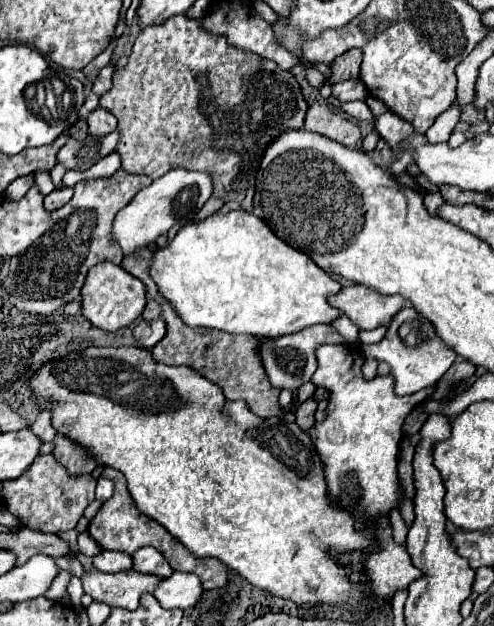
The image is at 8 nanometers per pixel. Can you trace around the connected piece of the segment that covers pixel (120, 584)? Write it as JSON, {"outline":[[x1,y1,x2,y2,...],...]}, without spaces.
{"outline":[[122,570,118,574,84,572,82,576,84,594,90,594,96,602,126,610,136,610,140,596,146,592,154,592,158,582,158,576,140,574,134,570]]}

